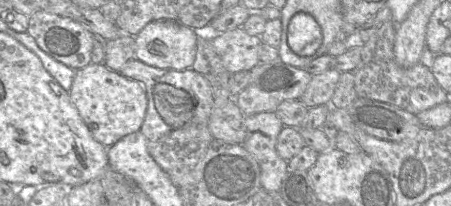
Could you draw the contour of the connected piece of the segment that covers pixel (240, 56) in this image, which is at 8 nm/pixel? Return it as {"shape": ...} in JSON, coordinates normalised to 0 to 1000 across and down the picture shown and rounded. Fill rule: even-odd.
{"shape":[[[537,131],[488,160],[472,194],[475,233],[499,330],[521,359],[554,345],[572,316],[579,175],[557,175]]]}

